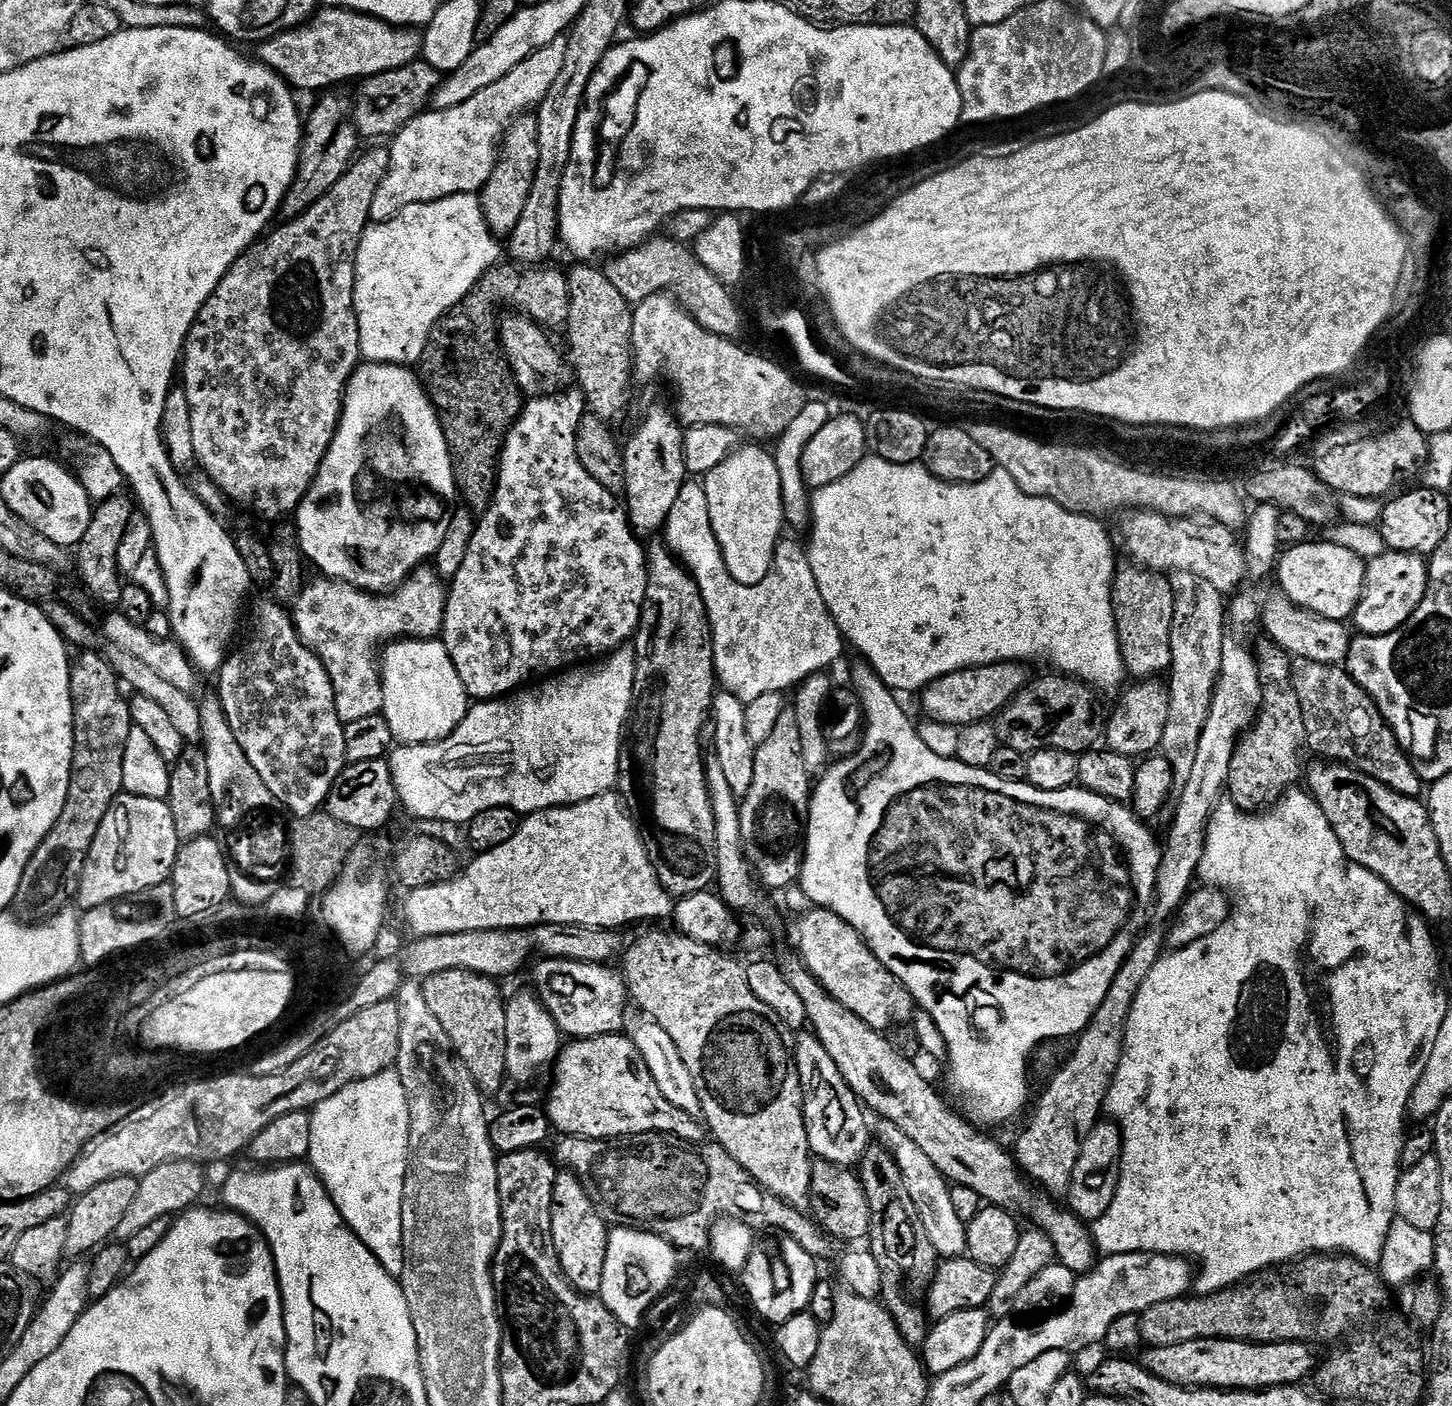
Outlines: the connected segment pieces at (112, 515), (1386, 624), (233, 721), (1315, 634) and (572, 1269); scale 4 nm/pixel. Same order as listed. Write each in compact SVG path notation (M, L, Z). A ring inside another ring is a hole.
M121 494L99 501L92 509L86 534L82 534L80 543L74 548L74 568L76 564L85 590L108 604L115 605L120 599L122 577L118 572L118 546L122 542L122 534L126 534L126 526L130 526L133 515L134 500L131 495Z
M1386 550L1378 558L1367 561L1367 566L1364 593L1354 613L1355 631L1366 635L1390 634L1418 610L1428 589L1428 560L1414 552Z
M268 598L264 600L252 612L252 633L248 636L248 641L237 647L235 651L225 660L224 665L220 667L218 679L220 679L220 691L218 697L221 706L224 707L225 716L229 720L230 728L234 732L234 736L238 738L238 743L242 746L242 750L246 752L250 764L258 770L258 777L266 782L266 786L270 788L270 794L273 795L277 805L285 804L292 811L293 817L314 815L325 807L328 795L330 794L330 786L334 786L334 782L338 778L338 774L346 767L346 742L344 741L345 725L336 714L336 703L334 702L334 690L332 679L328 677L328 672L324 668L323 662L312 649L302 643L300 636L296 633L296 625L292 621L291 611L283 603L277 602L275 599Z
M1275 595L1262 604L1262 628L1268 631L1267 639L1295 659L1343 665L1354 637L1349 625L1339 620L1322 618L1310 610L1300 608L1288 596Z
M567 1170L557 1171L552 1195L552 1241L564 1276L577 1292L599 1293L602 1286L602 1270L606 1270L609 1231L609 1225L596 1211L578 1177Z

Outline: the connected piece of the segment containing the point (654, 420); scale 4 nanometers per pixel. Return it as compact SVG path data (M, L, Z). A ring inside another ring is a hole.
M656 404L640 420L636 433L629 438L624 449L623 503L632 531L641 538L652 536L663 529L670 509L682 486L689 479L684 458L684 428L675 411L664 404Z

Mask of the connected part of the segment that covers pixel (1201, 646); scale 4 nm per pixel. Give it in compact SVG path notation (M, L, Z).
M1173 572L1170 579L1172 581L1172 589L1174 590L1174 622L1172 623L1172 633L1170 634L1170 650L1172 651L1170 677L1172 676L1172 681L1167 681L1166 684L1168 697L1170 698L1170 714L1166 718L1166 730L1162 734L1160 748L1162 749L1162 755L1168 759L1172 767L1173 785L1183 786L1186 784L1187 779L1190 778L1190 772L1194 767L1194 760L1198 753L1199 738L1202 736L1203 727L1206 726L1206 720L1211 712L1212 695L1215 694L1216 682L1220 676L1223 640L1226 633L1226 596L1225 593L1219 592L1214 586L1210 586L1210 582L1206 582L1206 578L1198 578L1189 572Z

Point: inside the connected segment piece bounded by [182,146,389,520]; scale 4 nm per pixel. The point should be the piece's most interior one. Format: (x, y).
(265, 364)

